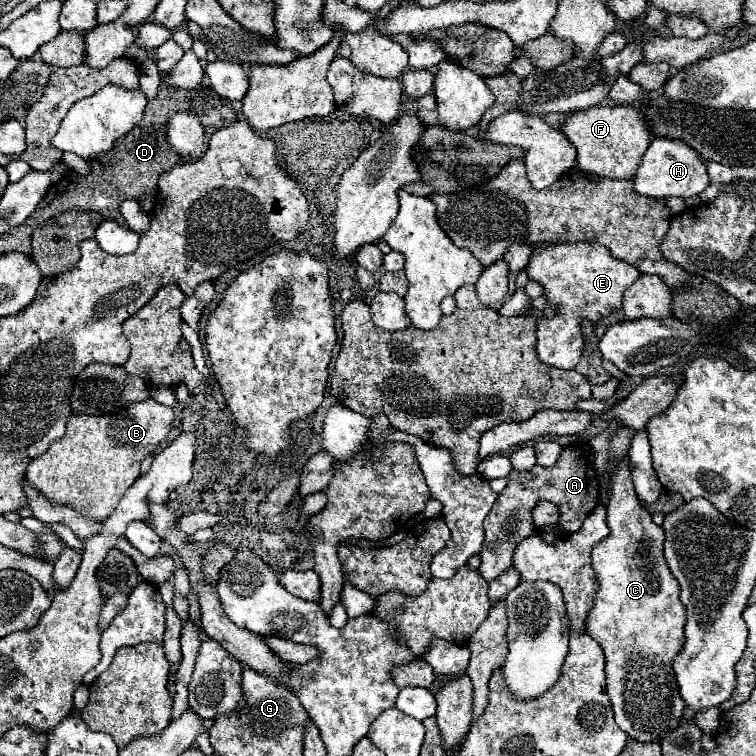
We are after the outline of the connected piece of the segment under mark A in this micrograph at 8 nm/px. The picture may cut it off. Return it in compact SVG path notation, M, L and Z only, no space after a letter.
M589 445L587 447L565 447L553 467L535 465L529 471L511 471L507 487L499 493L493 509L489 511L483 527L485 541L481 549L481 565L479 573L493 581L507 567L511 567L511 559L515 547L527 539L527 535L535 535L535 525L531 519L531 511L539 501L551 501L561 511L561 527L567 533L575 533L581 529L583 519L599 505L599 481L591 463Z

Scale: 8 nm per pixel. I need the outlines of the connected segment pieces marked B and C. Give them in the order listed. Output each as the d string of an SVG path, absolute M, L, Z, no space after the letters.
M153 399L133 403L115 415L71 415L67 435L53 443L41 457L33 459L25 477L47 499L67 503L67 507L75 507L75 511L103 521L115 511L123 493L141 475L141 461L167 439L171 421L173 409Z
M627 457L617 465L617 471L613 475L613 491L607 505L607 527L611 535L607 539L601 539L593 551L593 571L597 575L597 595L593 601L593 607L587 613L585 619L585 631L603 647L605 651L605 673L607 673L607 693L613 703L615 723L637 741L661 741L667 733L671 733L675 727L679 727L679 719L683 715L685 703L679 695L679 685L675 683L673 673L673 659L679 655L679 649L683 649L685 643L685 607L679 601L679 585L673 579L665 555L663 555L663 539L665 533L659 525L653 523L651 515L641 507L631 473L629 473L629 461Z

